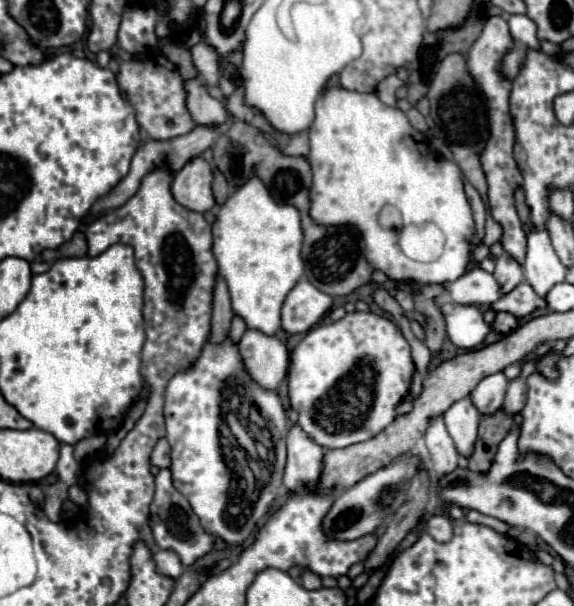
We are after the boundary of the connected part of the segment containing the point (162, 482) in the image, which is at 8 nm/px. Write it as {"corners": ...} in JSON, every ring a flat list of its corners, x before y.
{"corners":[[160,469,160,473,156,475,156,495,150,505,150,529,152,529,156,545,160,549,176,551,184,567,190,567,198,557,206,555,214,545,214,539,206,535,198,517,190,509,190,503,186,501,186,497,182,497,174,489,172,479,170,479,170,469]]}

